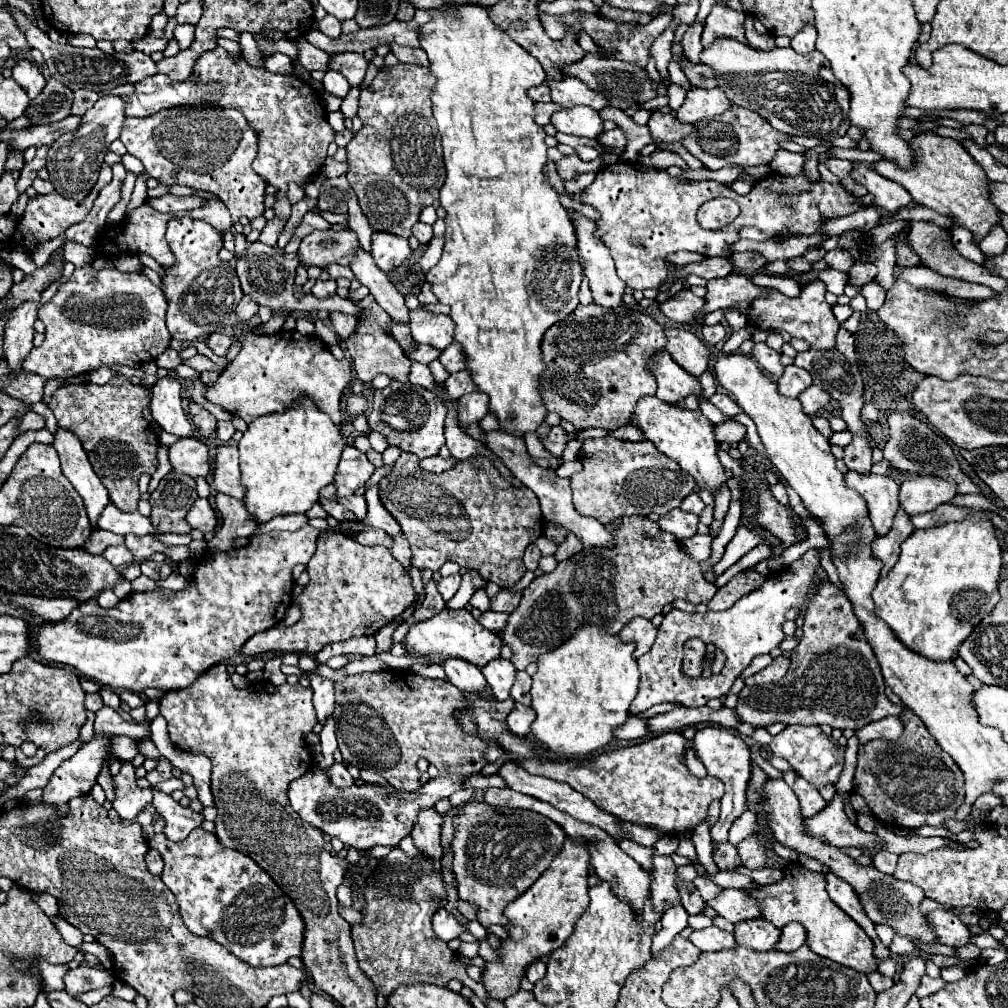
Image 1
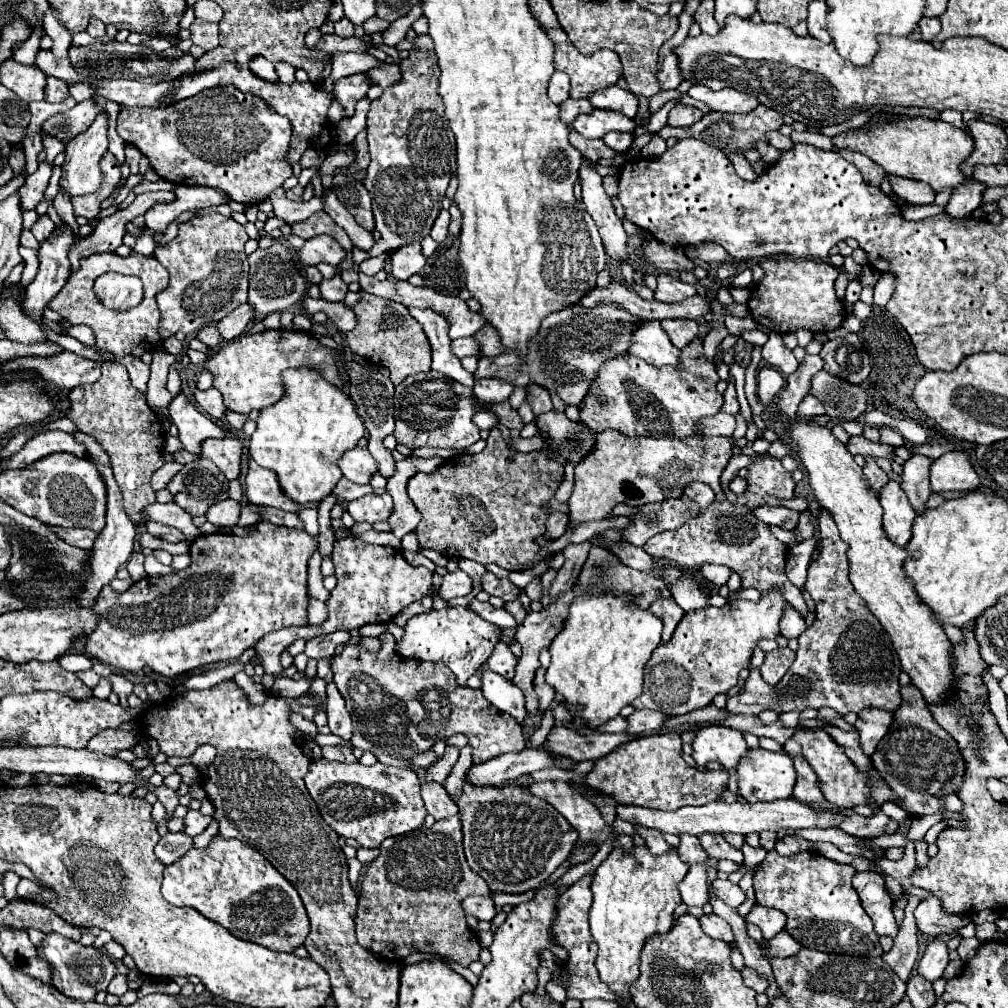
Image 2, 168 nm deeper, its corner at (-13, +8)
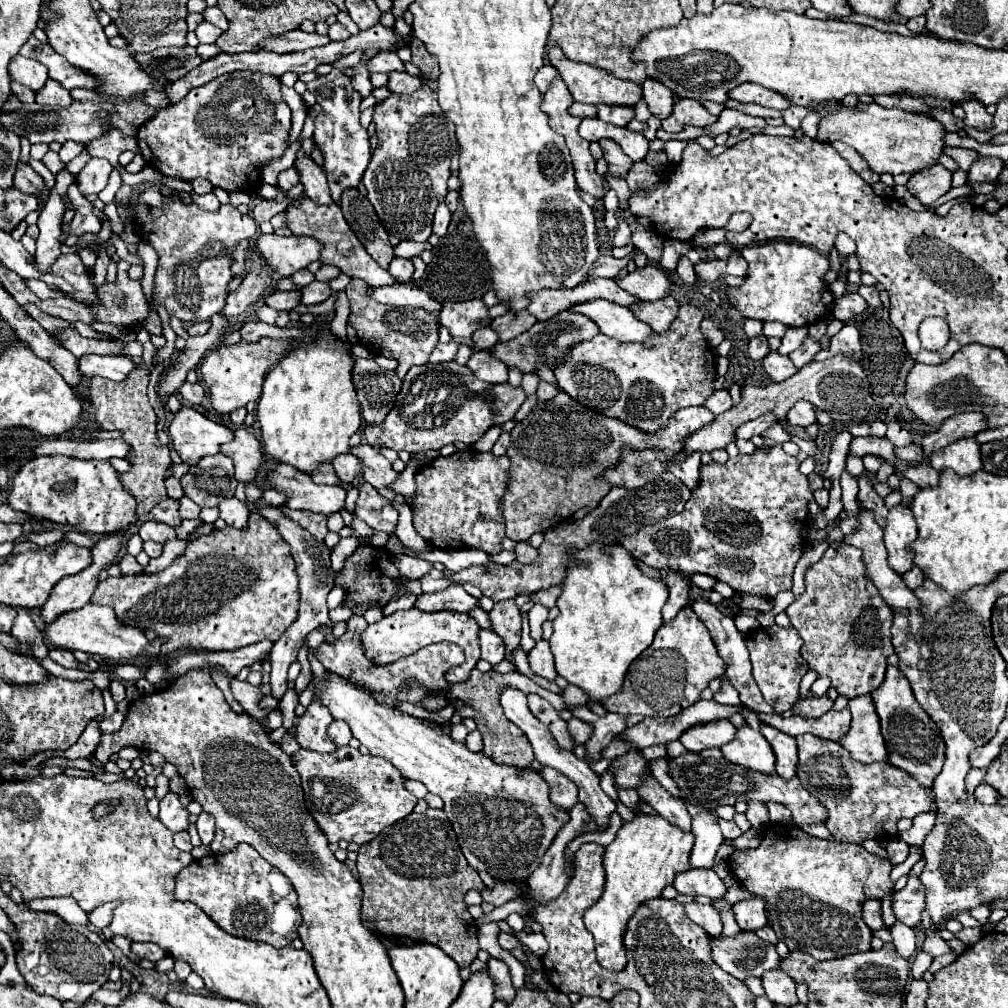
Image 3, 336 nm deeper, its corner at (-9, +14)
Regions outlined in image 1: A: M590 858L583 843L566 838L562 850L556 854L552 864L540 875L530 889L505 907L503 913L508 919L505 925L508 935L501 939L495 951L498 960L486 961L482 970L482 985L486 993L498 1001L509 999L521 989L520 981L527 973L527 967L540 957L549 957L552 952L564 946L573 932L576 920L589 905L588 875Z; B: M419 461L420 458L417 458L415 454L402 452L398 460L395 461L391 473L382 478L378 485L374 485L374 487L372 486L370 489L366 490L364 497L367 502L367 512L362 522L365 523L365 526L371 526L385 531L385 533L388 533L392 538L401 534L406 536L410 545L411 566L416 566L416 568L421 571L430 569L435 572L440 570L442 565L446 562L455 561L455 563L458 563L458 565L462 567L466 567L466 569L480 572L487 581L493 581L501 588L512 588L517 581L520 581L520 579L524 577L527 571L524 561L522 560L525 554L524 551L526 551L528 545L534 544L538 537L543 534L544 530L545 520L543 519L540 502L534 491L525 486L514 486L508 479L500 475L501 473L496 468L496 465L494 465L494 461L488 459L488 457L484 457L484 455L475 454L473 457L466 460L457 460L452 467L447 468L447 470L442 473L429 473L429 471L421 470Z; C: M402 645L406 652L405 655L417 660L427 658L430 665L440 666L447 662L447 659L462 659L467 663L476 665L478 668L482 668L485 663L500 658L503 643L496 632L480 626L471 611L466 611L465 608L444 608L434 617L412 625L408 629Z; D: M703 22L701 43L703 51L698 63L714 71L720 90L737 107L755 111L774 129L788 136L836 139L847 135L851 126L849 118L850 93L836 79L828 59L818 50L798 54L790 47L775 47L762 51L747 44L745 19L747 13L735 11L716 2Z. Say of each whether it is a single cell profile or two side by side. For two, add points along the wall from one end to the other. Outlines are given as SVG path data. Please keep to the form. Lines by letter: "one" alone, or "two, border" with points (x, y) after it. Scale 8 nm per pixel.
A: one
B: two, border (379, 484), (379, 499), (403, 533)
C: one
D: two, border (746, 43), (735, 38), (717, 37), (708, 46), (703, 48)

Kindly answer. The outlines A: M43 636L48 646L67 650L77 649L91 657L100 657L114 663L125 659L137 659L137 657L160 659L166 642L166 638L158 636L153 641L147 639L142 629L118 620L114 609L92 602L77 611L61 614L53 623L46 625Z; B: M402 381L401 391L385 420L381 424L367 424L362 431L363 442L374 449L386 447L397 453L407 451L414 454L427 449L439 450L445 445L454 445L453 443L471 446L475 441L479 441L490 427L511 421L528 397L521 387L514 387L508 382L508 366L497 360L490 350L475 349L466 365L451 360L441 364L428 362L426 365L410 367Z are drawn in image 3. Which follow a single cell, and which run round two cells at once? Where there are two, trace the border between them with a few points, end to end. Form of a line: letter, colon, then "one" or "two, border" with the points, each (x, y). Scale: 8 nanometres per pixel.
A: one
B: two, border (466, 364), (473, 374), (481, 380), (489, 383), (507, 381)

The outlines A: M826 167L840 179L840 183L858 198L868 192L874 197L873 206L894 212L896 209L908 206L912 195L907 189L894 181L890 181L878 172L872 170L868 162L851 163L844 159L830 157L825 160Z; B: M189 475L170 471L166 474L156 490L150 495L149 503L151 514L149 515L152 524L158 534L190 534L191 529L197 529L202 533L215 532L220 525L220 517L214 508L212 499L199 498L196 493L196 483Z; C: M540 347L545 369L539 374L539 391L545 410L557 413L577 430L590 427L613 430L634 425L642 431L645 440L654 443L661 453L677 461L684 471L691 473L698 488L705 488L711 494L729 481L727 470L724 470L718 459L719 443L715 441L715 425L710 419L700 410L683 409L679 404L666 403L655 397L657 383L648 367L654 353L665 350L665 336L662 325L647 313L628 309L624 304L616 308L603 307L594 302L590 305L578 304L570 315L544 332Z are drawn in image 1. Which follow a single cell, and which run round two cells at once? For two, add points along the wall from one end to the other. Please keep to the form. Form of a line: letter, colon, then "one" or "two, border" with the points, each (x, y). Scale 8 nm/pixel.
A: two, border (853, 163), (850, 175), (869, 191)
B: two, border (199, 498), (187, 510), (185, 515), (185, 519), (191, 528)
C: two, border (654, 396), (644, 395), (635, 404), (629, 416), (631, 424)

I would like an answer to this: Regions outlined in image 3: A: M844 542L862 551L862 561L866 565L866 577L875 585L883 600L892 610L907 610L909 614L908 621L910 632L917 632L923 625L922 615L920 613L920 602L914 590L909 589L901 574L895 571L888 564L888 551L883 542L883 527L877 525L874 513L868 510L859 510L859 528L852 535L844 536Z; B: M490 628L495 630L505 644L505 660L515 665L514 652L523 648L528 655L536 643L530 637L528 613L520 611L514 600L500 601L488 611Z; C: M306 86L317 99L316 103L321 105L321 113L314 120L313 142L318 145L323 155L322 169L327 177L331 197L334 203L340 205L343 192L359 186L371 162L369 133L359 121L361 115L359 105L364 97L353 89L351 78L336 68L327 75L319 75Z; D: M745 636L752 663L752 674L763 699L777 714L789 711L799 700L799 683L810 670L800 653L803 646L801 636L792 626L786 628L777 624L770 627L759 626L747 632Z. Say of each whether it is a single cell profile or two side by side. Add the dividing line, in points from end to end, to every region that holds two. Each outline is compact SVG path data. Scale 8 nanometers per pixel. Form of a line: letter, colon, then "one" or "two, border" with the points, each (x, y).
A: one
B: two, border (521, 611), (521, 629), (521, 647)
C: one
D: one

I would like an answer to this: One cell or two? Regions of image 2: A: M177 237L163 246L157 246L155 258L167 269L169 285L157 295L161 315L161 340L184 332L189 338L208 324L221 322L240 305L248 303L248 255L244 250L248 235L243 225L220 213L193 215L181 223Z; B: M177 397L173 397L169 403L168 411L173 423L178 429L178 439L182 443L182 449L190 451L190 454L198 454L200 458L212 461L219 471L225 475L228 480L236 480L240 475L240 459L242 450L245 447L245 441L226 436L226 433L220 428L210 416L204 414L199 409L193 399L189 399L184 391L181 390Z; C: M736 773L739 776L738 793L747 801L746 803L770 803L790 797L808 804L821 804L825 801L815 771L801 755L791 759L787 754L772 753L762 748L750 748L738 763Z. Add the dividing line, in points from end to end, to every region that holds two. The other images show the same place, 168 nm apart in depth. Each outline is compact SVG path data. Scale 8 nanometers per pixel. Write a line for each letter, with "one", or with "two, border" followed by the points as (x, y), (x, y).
A: one
B: two, border (225, 437), (206, 438), (199, 445), (199, 454)
C: two, border (792, 759), (796, 773), (796, 781), (792, 788), (793, 796)

